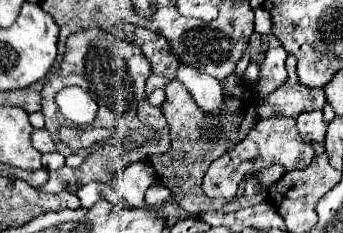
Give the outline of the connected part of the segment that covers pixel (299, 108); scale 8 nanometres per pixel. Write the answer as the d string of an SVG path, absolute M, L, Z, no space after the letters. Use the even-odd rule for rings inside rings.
M292 55L286 59L286 71L288 71L288 81L260 101L260 107L258 107L260 117L264 117L264 119L274 117L274 115L298 117L304 111L324 107L324 103L326 103L324 89L306 87L298 81L296 59Z

